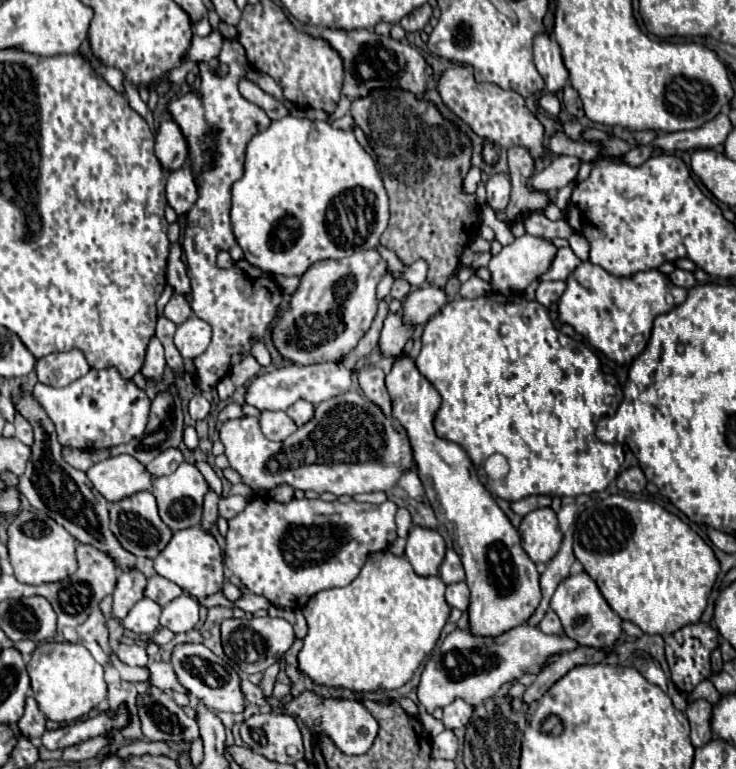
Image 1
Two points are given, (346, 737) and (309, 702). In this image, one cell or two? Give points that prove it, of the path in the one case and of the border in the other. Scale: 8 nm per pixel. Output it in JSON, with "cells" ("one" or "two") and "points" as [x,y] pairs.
{"cells":"one","points":[[339,735],[327,715]]}

